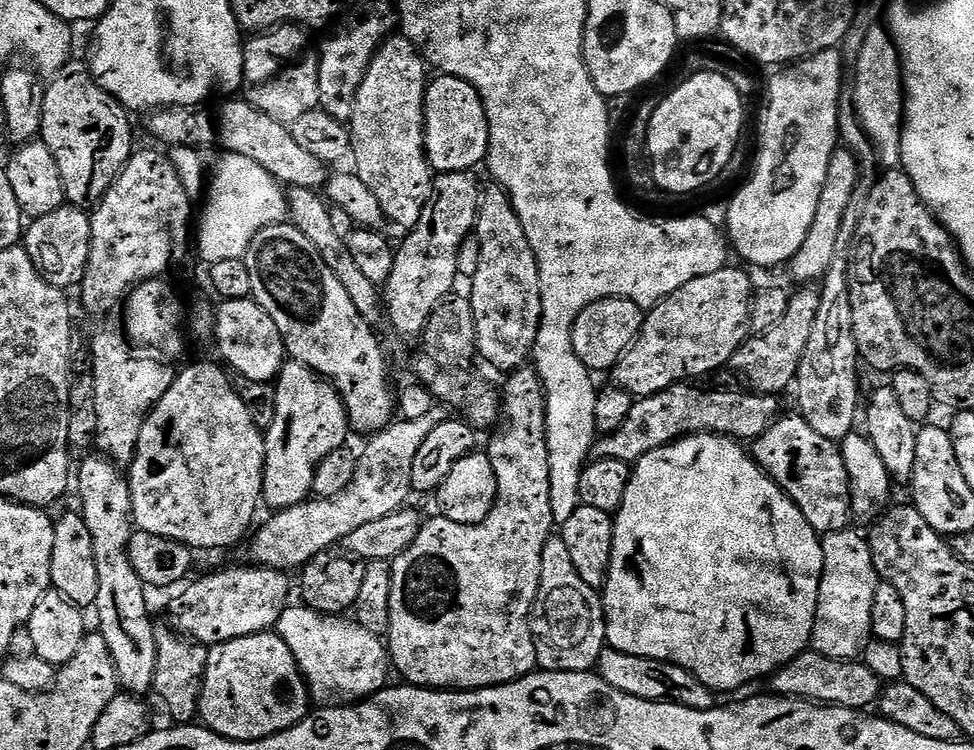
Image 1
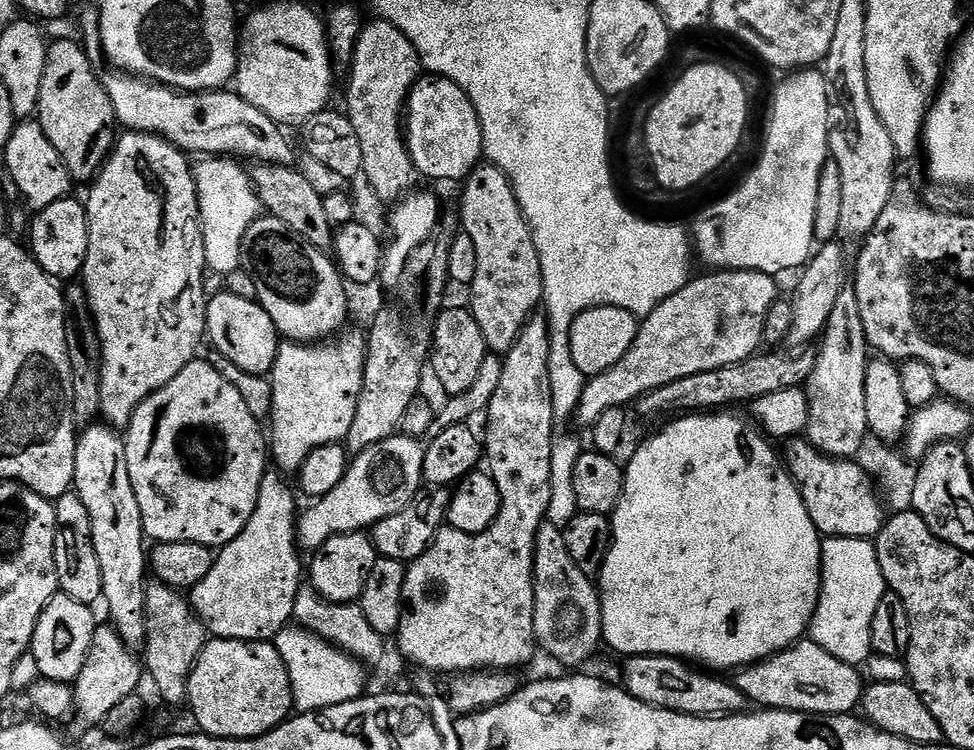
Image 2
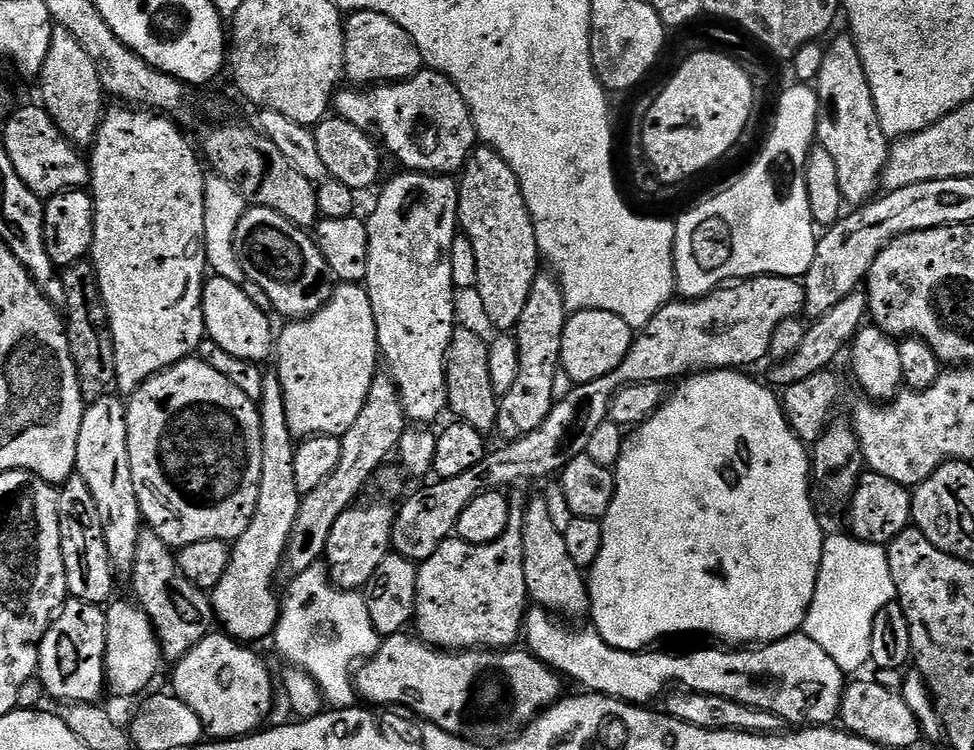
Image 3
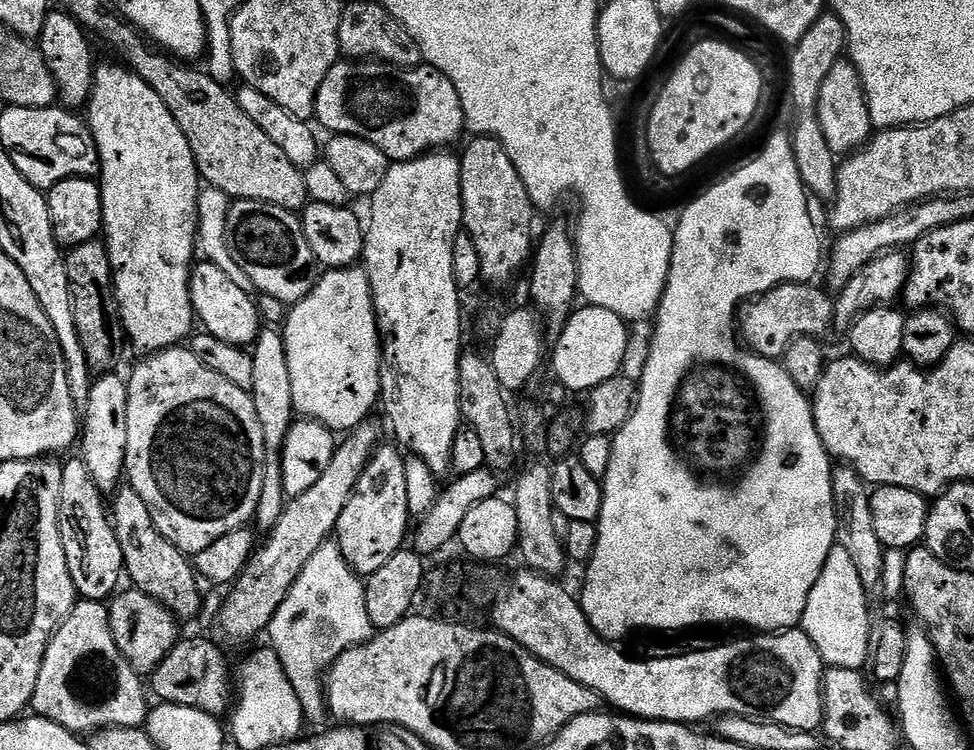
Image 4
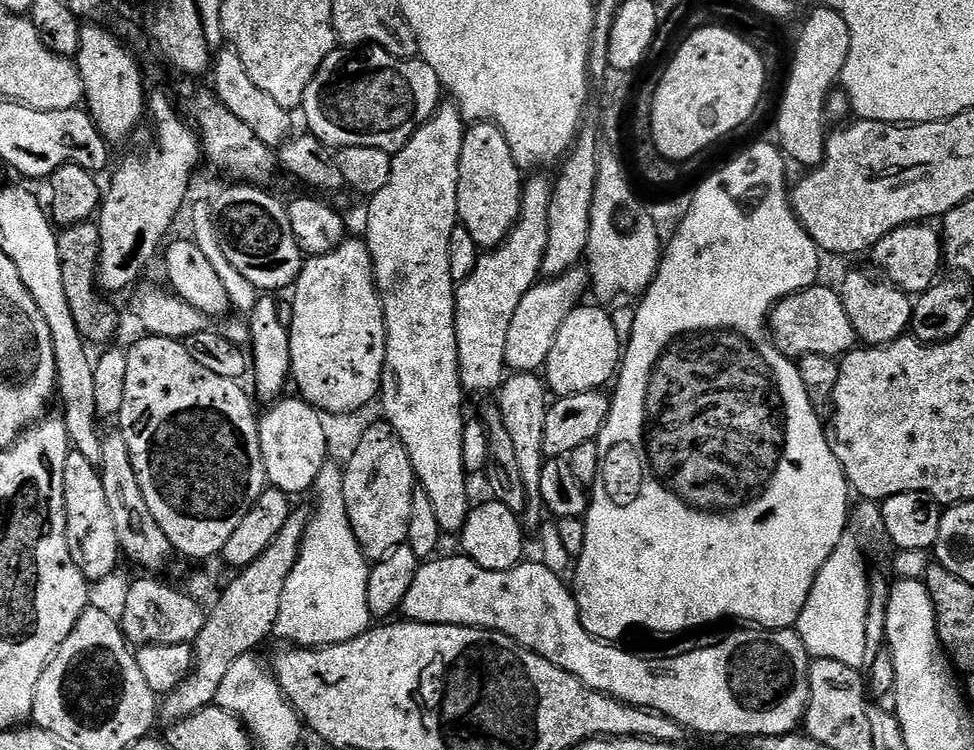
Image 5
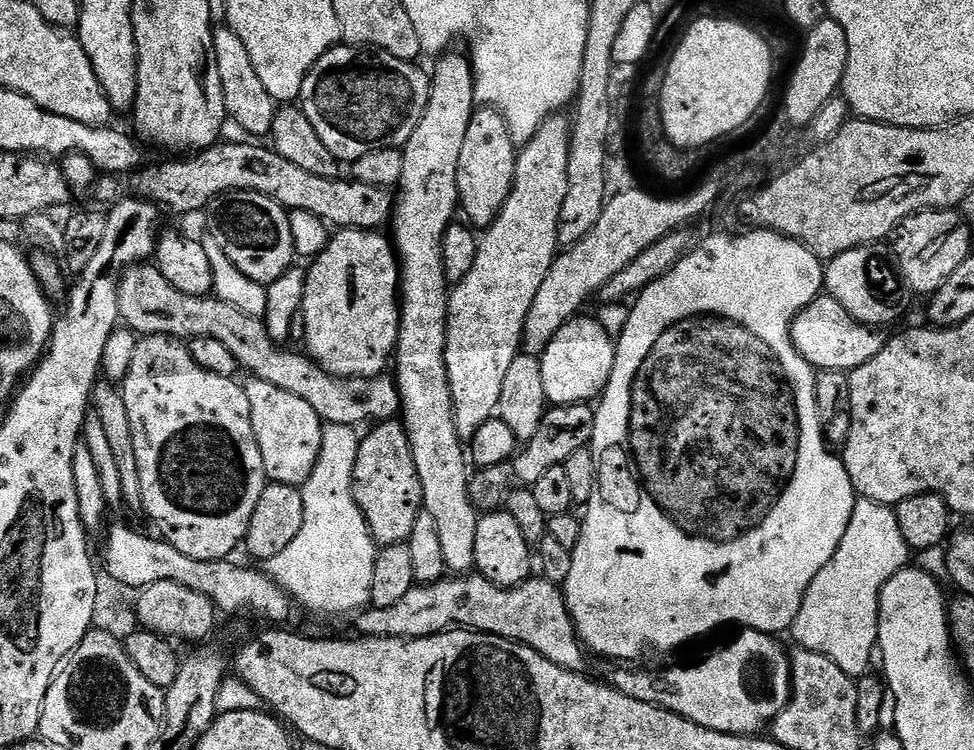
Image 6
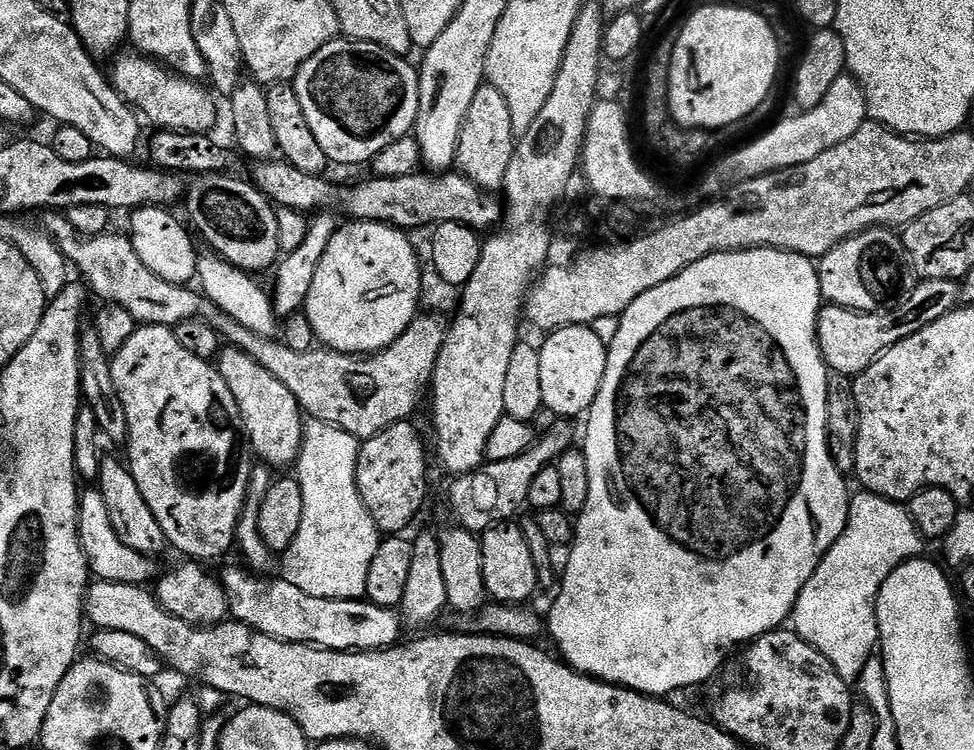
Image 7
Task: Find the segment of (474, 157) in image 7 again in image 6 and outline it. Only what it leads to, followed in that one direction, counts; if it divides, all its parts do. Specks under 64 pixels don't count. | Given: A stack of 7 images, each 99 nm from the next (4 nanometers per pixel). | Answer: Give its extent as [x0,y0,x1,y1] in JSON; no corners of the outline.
[458,106,518,229]

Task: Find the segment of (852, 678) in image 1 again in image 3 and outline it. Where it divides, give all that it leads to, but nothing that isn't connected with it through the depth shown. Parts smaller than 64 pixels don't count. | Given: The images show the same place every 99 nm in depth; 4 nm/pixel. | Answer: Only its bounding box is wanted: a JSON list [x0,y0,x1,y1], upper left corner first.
[522,607,846,726]

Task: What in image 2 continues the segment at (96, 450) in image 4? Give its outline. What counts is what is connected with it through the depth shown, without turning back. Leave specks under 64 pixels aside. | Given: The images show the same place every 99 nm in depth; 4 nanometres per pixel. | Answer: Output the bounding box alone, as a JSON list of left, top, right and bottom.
[74,422,150,650]

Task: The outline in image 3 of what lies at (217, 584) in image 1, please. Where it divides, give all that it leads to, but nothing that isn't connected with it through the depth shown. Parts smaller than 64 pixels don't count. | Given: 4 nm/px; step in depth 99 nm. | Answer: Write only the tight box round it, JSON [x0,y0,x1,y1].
[210,374,302,642]

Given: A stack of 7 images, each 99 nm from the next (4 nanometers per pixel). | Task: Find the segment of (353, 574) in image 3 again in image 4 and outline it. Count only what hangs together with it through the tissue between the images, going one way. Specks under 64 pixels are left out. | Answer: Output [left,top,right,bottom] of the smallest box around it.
[334,443,410,578]

